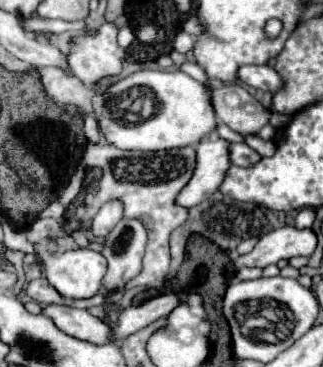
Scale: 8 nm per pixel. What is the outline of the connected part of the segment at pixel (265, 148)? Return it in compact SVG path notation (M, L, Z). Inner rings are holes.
M245 136L245 142L253 148L253 150L257 150L261 156L273 156L275 154L275 144L271 142L271 140L267 140L267 142L263 142L263 140L257 140L255 136Z

